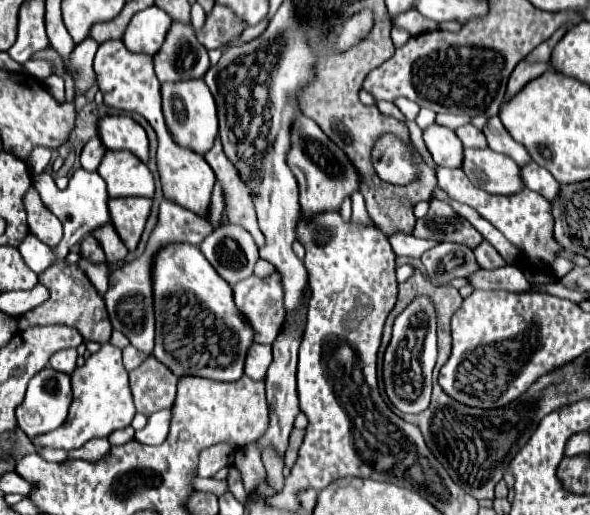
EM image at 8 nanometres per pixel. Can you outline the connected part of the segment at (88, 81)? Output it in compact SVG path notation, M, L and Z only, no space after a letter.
M83 39L75 45L71 54L71 61L65 65L66 72L74 80L75 97L87 92L87 87L93 85L95 73L93 70L93 55L99 45L93 39Z

